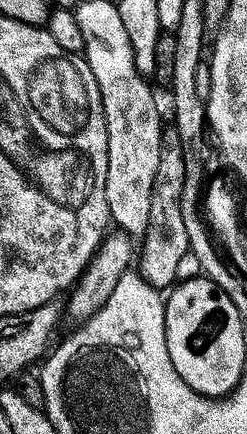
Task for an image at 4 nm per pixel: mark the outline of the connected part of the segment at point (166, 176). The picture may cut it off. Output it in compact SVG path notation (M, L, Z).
M169 128L161 136L159 172L155 172L149 231L139 246L139 273L154 290L162 292L168 291L177 282L179 263L182 262L183 256L191 252L191 236L187 236L186 217L183 216L183 184L187 184L183 144L179 144L179 132L176 128Z

